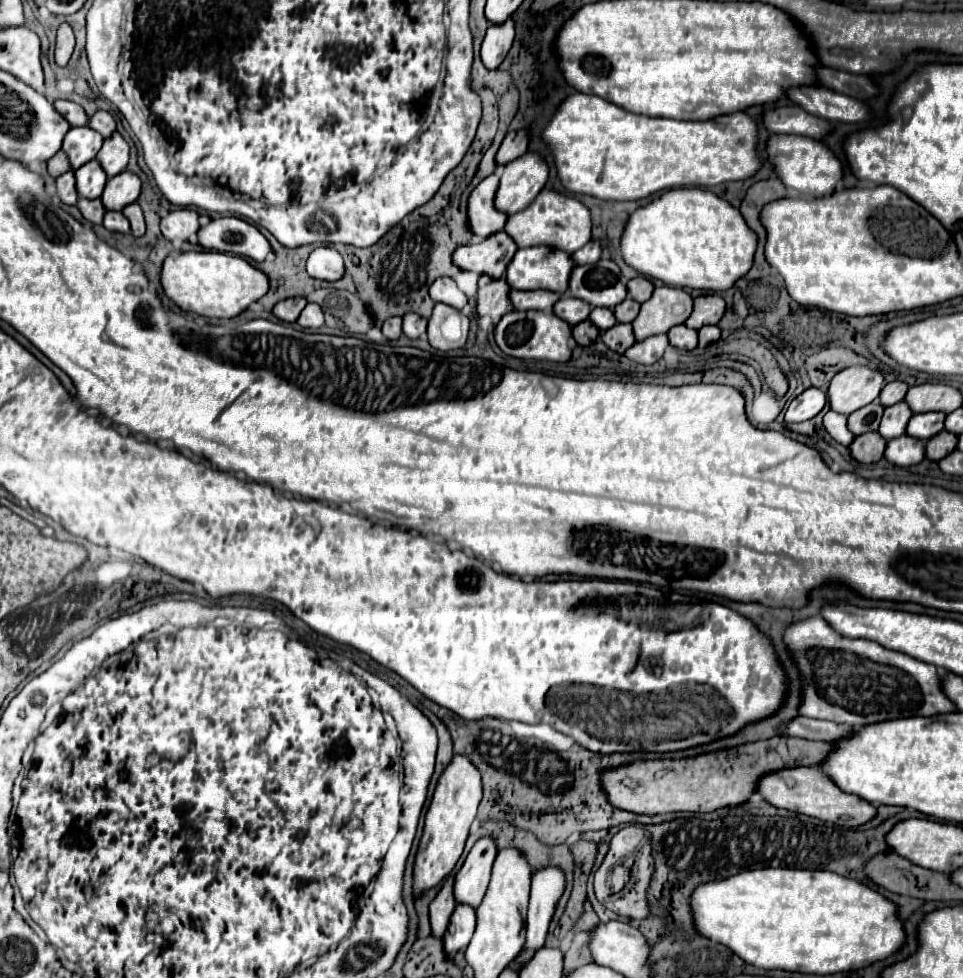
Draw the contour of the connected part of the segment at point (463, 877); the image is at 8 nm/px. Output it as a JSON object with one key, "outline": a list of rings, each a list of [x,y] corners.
{"outline":[[[482,837],[480,841],[476,841],[464,865],[454,875],[456,903],[466,903],[468,907],[478,909],[490,881],[490,869],[494,859],[496,859],[496,847],[492,837]]]}

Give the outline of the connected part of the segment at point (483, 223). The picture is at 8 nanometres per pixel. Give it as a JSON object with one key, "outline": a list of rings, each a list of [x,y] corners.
{"outline":[[[496,173],[488,175],[472,189],[468,197],[468,229],[476,237],[486,239],[486,235],[500,231],[506,223],[506,215],[494,209],[494,193],[498,189],[498,181],[500,177]]]}

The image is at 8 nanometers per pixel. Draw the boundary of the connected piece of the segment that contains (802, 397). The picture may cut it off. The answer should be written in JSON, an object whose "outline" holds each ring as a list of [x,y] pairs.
{"outline":[[[810,387],[806,391],[802,391],[796,399],[792,399],[792,403],[786,409],[784,421],[786,423],[794,423],[794,421],[808,421],[814,415],[820,413],[820,409],[826,405],[826,393],[822,389]]]}

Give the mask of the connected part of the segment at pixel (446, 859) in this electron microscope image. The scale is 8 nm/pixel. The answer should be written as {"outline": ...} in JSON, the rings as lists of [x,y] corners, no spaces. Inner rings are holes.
{"outline":[[[454,755],[452,763],[444,769],[444,773],[436,785],[432,803],[430,803],[426,819],[424,819],[424,831],[422,831],[422,839],[418,845],[414,871],[412,871],[414,899],[418,899],[422,893],[426,893],[432,887],[436,887],[438,883],[442,883],[450,875],[454,865],[458,863],[458,859],[464,851],[468,829],[476,817],[480,799],[482,799],[482,783],[480,783],[478,769],[466,757]]]}

